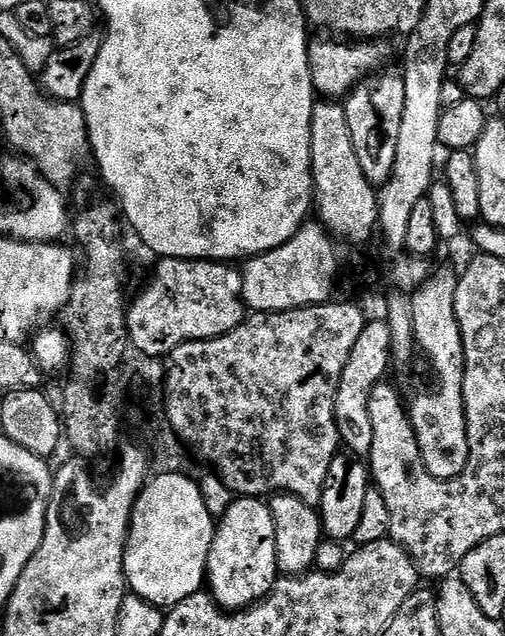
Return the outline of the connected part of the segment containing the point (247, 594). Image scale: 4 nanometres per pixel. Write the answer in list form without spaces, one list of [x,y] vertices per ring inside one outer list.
[[[256,497],[234,499],[227,513],[217,518],[212,547],[208,551],[206,581],[210,596],[223,610],[248,609],[274,590],[279,576],[276,527],[269,504]]]

